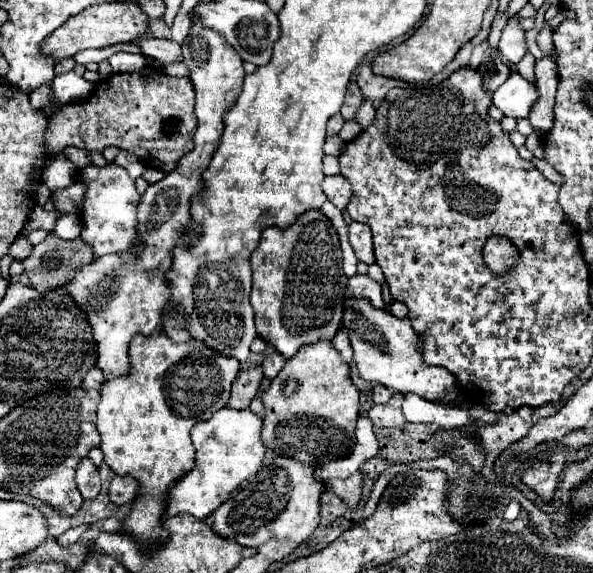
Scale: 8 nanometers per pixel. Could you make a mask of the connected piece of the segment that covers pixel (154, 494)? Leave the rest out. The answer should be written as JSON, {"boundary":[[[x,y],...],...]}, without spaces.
{"boundary":[[[161,331],[153,337],[133,337],[129,345],[129,363],[133,365],[133,369],[129,369],[129,377],[113,377],[101,385],[97,429],[101,433],[101,451],[105,455],[105,463],[117,475],[133,475],[141,483],[137,503],[133,505],[131,515],[123,521],[123,531],[135,537],[137,543],[141,541],[141,545],[149,545],[151,541],[155,543],[167,537],[165,529],[161,529],[161,513],[169,489],[177,477],[193,467],[195,447],[191,441],[191,427],[227,405],[231,383],[239,373],[239,361],[209,349],[209,345],[193,341],[193,337],[185,343],[169,341],[169,337],[165,337]]]}

